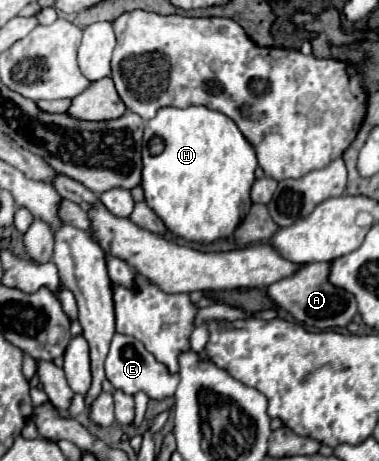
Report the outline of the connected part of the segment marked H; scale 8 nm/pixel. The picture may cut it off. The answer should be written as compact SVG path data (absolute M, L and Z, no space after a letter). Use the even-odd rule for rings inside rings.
M193 105L193 107L185 107L185 109L177 109L177 107L167 107L161 109L153 119L149 119L145 123L145 135L143 135L143 173L141 173L141 187L145 191L145 201L147 205L157 213L157 217L165 223L165 227L177 235L183 237L185 241L191 243L215 243L217 239L227 239L235 233L235 229L241 225L241 221L245 219L245 215L251 209L251 185L255 183L255 169L257 169L257 155L253 145L247 141L247 137L239 131L239 127L235 125L235 121L231 121L227 115L201 107L201 105Z

